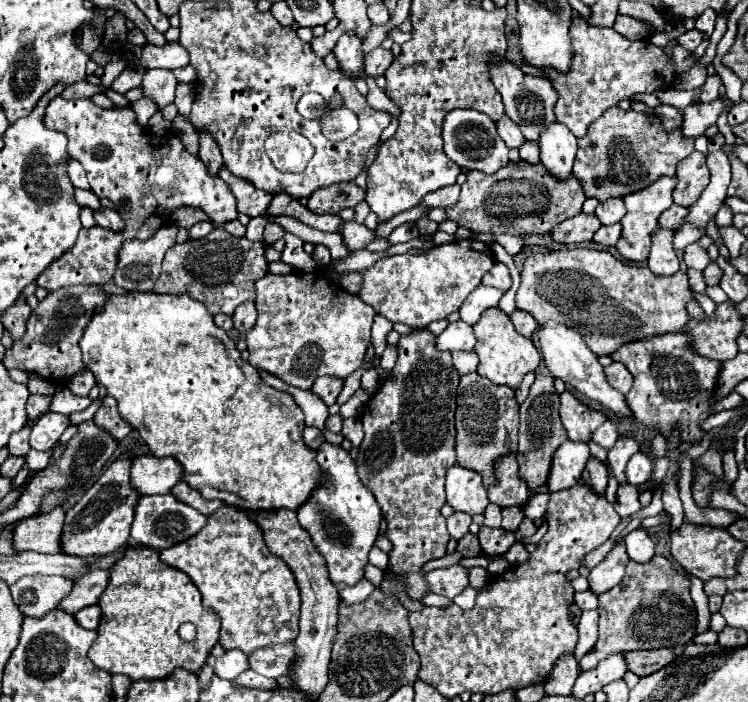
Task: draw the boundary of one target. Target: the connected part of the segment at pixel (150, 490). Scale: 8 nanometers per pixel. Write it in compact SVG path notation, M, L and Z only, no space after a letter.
M140 455L132 461L132 489L140 495L166 495L180 481L180 463L176 459L160 459Z

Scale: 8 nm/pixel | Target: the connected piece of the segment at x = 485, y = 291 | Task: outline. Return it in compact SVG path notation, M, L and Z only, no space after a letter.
M480 285L480 287L464 301L464 305L460 307L460 317L462 317L466 323L474 325L474 323L480 319L482 311L486 311L486 309L490 309L490 307L498 307L498 301L500 301L502 295L504 295L504 291L500 291L500 289L496 289L496 287Z

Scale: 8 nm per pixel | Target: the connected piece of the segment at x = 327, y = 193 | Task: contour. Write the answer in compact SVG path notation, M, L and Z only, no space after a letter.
M340 183L336 187L324 187L324 191L316 191L312 199L308 199L308 209L316 215L338 215L346 207L356 207L364 201L364 189L356 183Z

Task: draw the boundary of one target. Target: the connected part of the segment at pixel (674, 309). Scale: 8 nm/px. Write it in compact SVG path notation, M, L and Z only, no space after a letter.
M574 247L528 255L516 293L516 307L528 311L538 323L566 323L580 331L596 355L610 355L628 341L678 333L688 319L686 303L690 299L692 293L684 271L660 277L648 267L626 265L608 251Z

